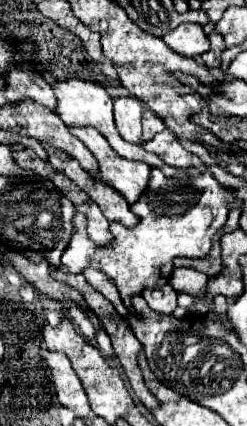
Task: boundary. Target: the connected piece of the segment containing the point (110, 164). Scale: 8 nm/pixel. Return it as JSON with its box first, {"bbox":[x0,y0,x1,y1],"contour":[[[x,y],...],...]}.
{"bbox":[71,128,151,204],"contour":[[[71,128],[73,134],[91,150],[99,162],[99,180],[113,186],[125,196],[129,204],[135,204],[149,186],[151,168],[145,162],[133,162],[117,156],[107,140],[95,128]]]}

